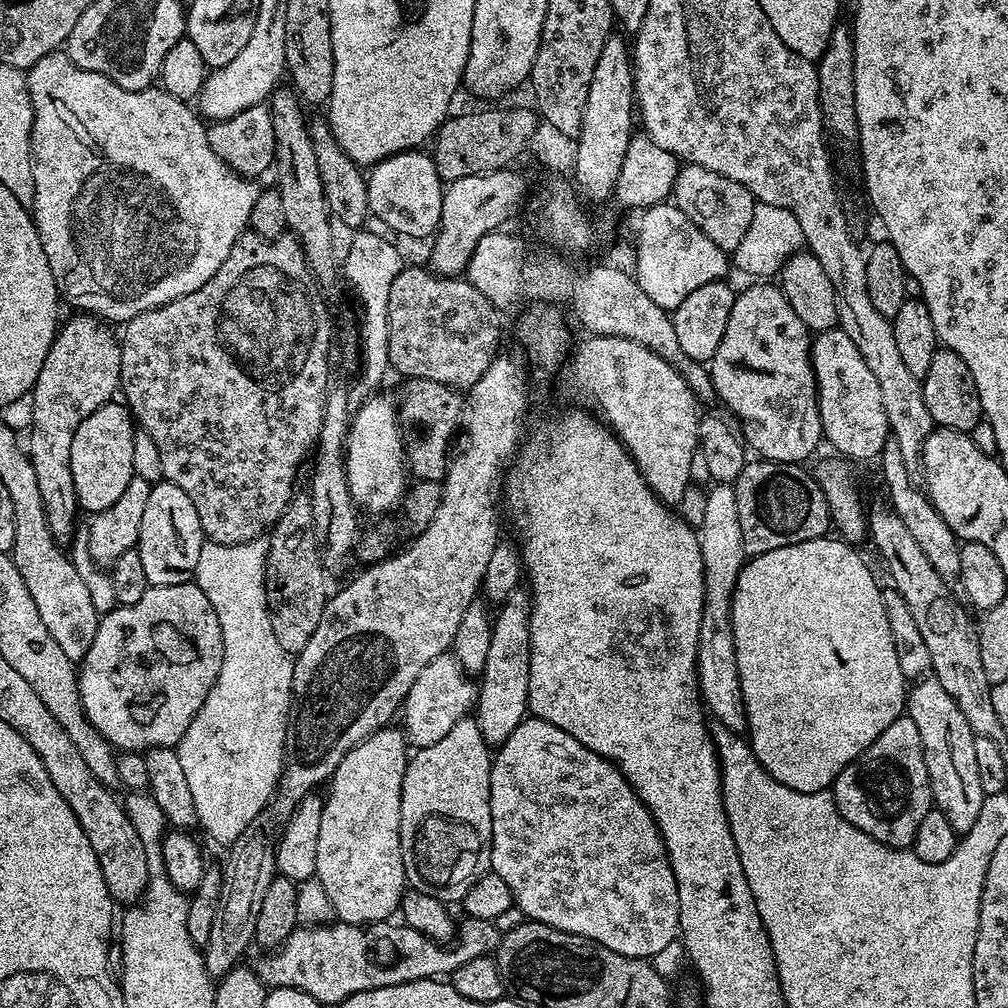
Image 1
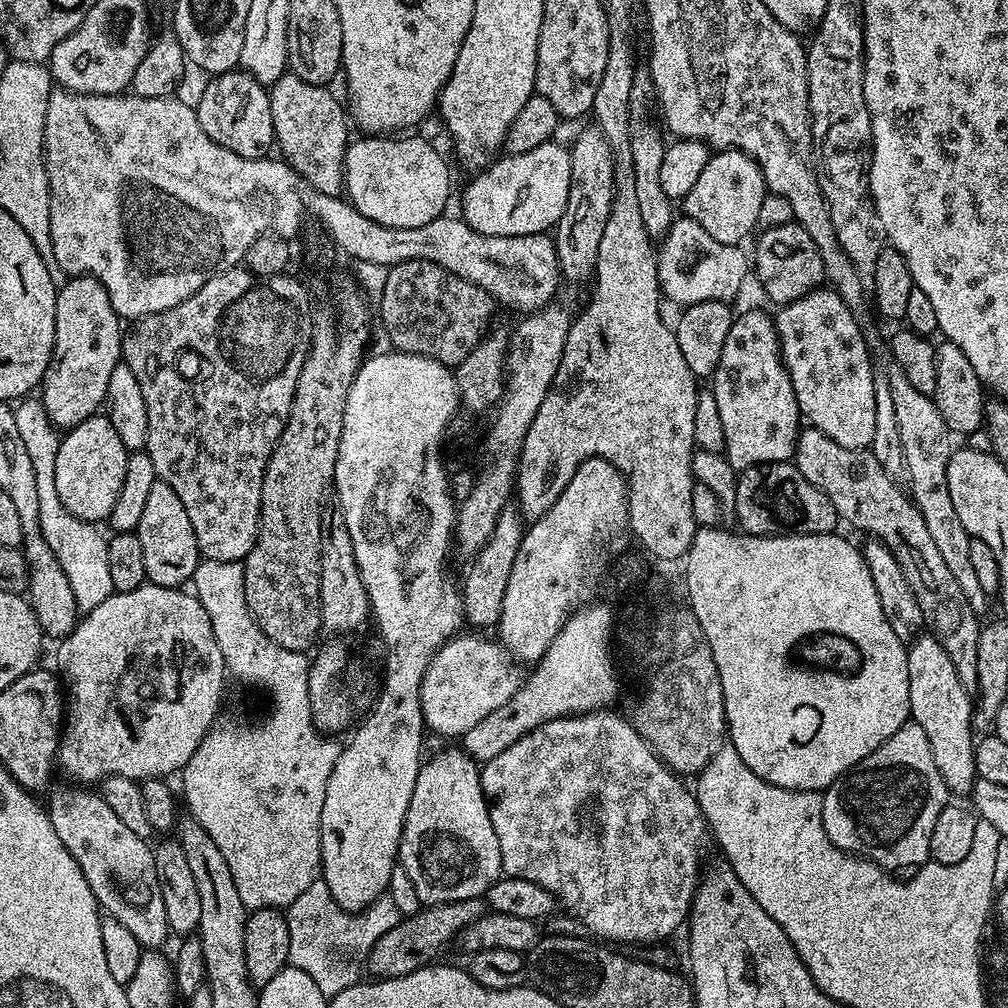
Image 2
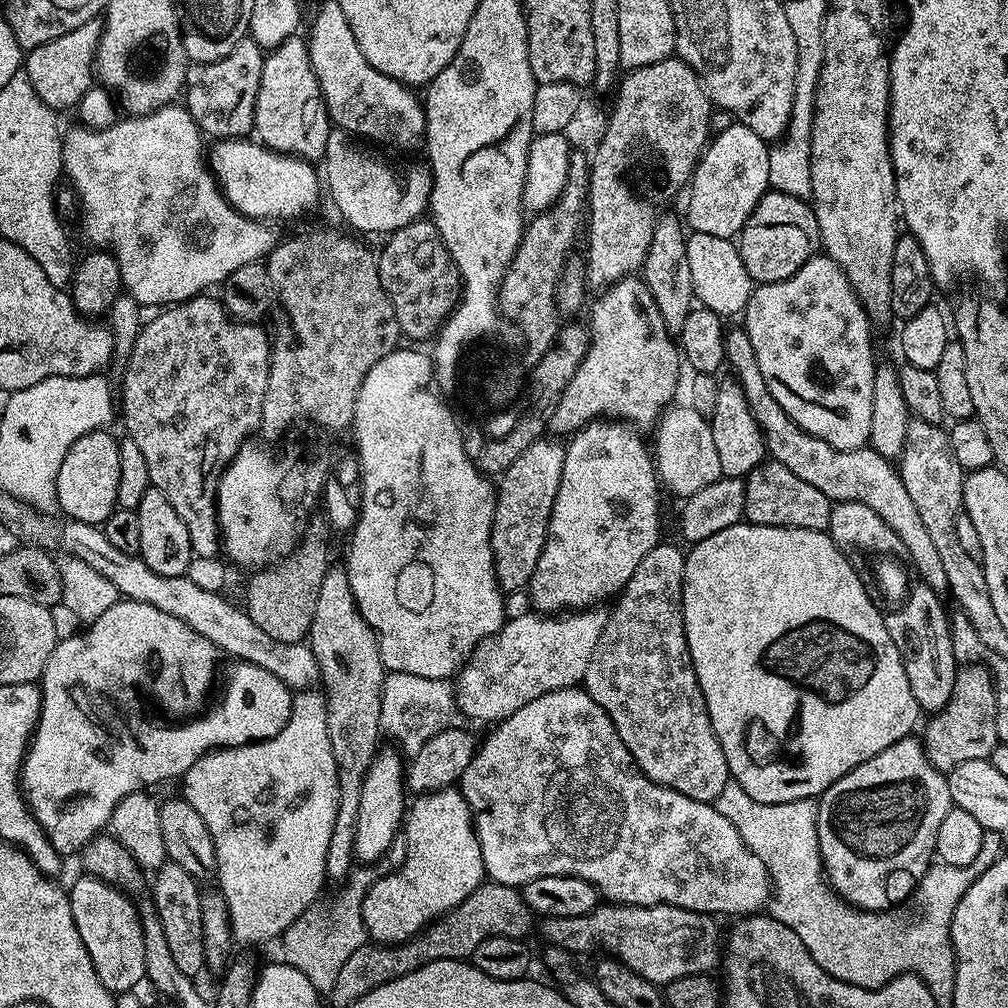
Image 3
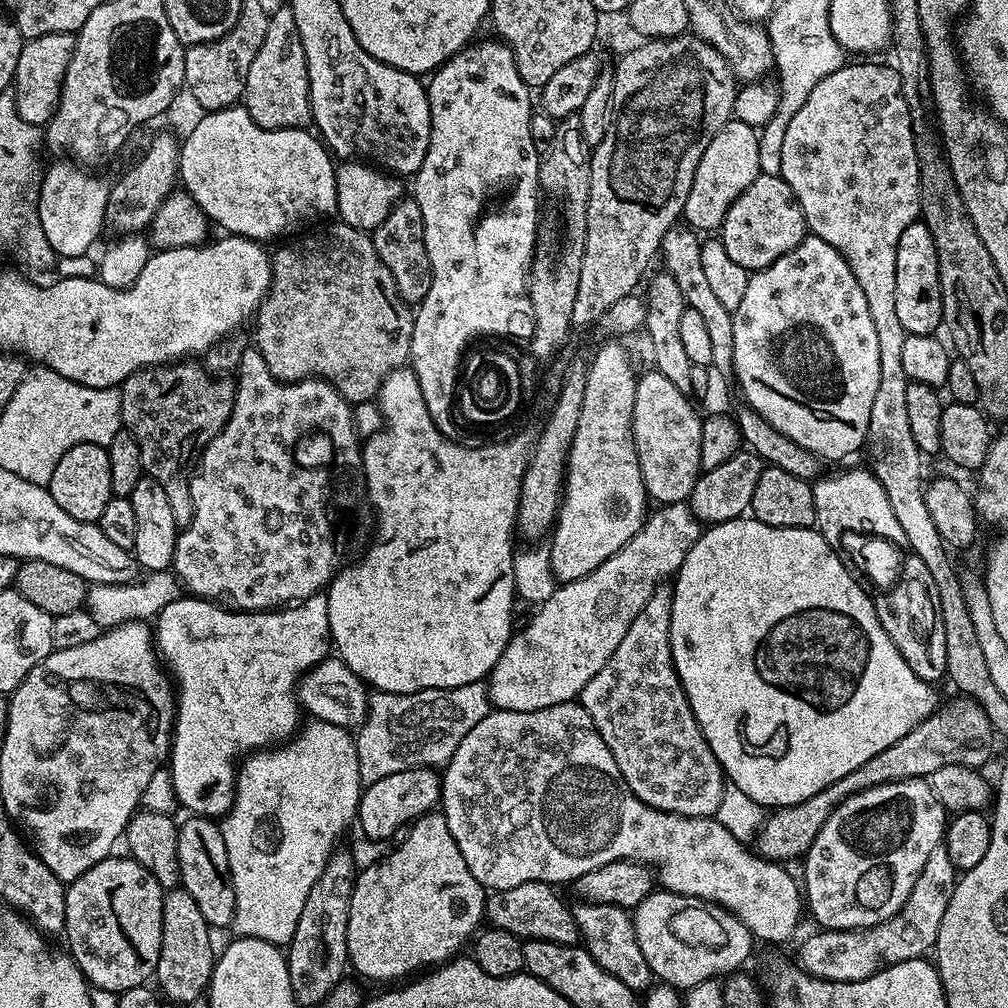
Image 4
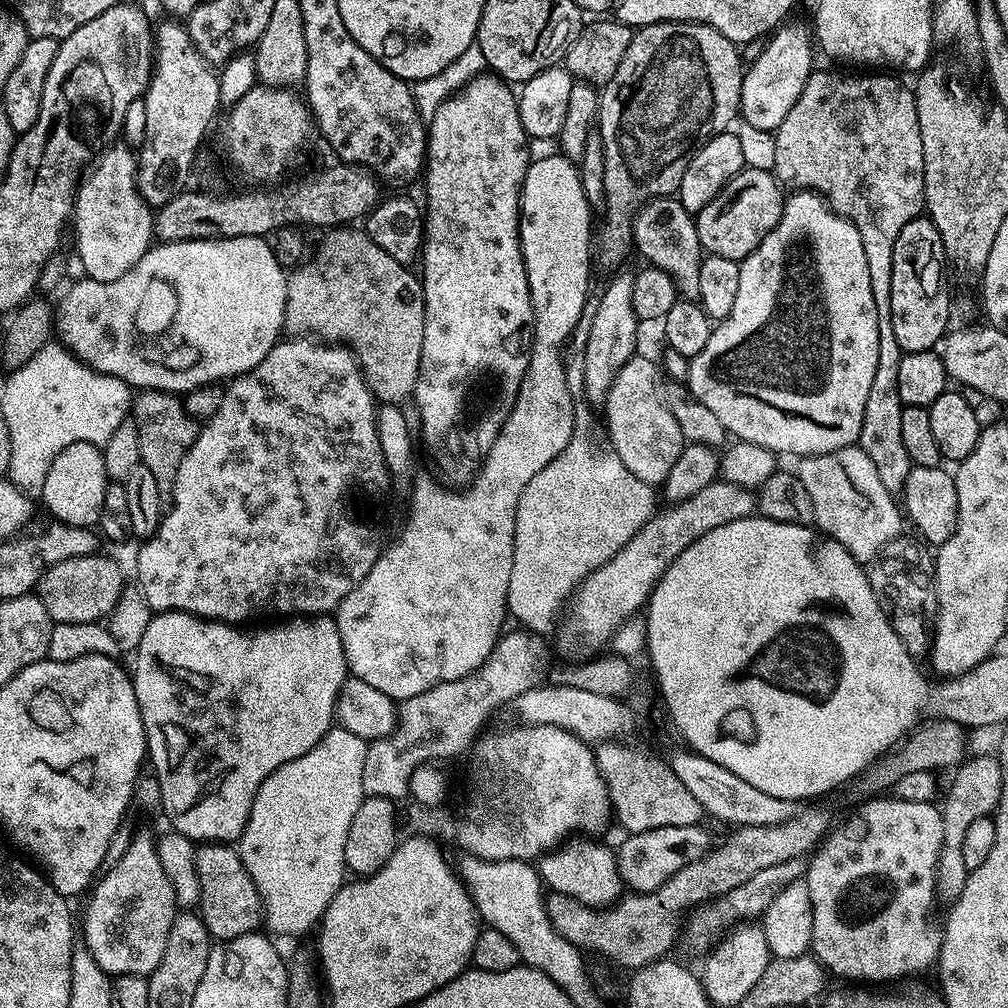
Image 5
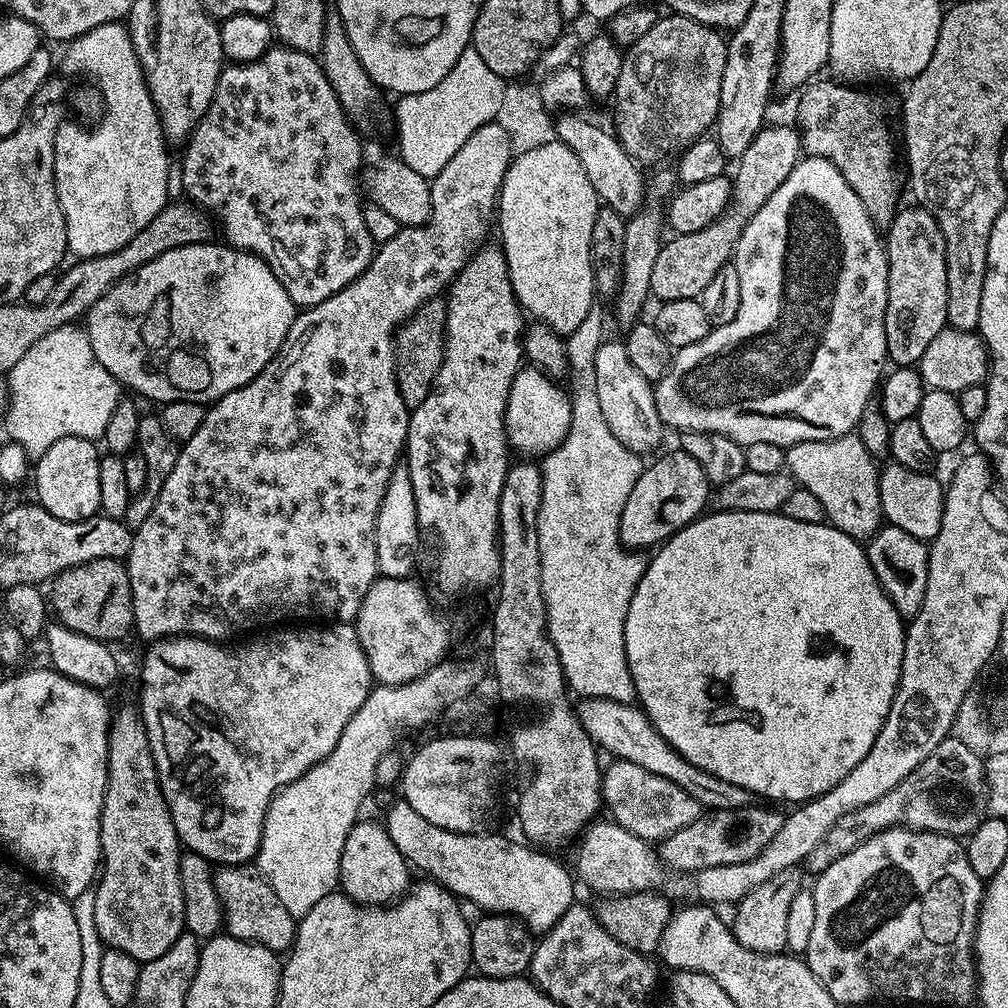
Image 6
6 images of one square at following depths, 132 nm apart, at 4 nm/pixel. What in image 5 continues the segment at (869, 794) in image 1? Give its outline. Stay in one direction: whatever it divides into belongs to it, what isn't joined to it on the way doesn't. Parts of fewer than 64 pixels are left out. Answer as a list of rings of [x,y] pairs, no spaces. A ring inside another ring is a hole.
[[[870,798],[867,799],[861,806],[860,809],[857,810],[856,813],[853,814],[852,817],[849,818],[848,821],[845,822],[844,825],[841,826],[840,829],[837,830],[836,833],[833,831],[831,835],[827,837],[823,841],[823,844],[816,850],[815,854],[811,857],[811,860],[807,863],[806,866],[806,883],[808,885],[808,889],[810,890],[810,902],[812,903],[812,913],[814,914],[814,926],[812,927],[812,947],[810,949],[811,955],[820,961],[820,963],[824,966],[825,969],[834,977],[841,976],[844,980],[865,980],[865,985],[868,986],[884,986],[887,980],[900,980],[896,982],[904,982],[909,978],[916,978],[919,972],[928,972],[937,967],[938,961],[940,959],[940,937],[942,935],[941,929],[939,927],[936,928],[928,928],[928,911],[932,908],[932,899],[936,900],[938,893],[936,890],[936,867],[938,866],[938,858],[940,857],[940,851],[942,850],[942,811],[935,803],[932,802],[906,802],[905,800],[897,800],[895,798]]]

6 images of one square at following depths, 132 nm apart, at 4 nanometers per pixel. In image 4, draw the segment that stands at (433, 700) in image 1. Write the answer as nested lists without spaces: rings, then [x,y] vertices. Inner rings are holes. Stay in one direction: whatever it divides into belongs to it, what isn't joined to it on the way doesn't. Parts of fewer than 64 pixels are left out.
[[[687,503],[657,507],[638,534],[618,554],[610,554],[598,570],[556,587],[550,598],[533,611],[536,613],[528,625],[508,639],[502,658],[488,673],[491,707],[501,712],[533,712],[575,701],[586,682],[610,662],[610,654],[626,638],[638,610],[650,602],[667,576],[675,577],[701,531],[702,524]]]

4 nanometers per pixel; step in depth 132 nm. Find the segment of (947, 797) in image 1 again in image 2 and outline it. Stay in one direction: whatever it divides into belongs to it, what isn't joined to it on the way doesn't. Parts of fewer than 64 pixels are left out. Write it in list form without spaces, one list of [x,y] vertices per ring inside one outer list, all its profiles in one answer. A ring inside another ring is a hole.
[[[931,634],[917,635],[907,645],[908,650],[908,711],[911,723],[922,726],[926,730],[926,738],[930,738],[930,754],[934,754],[934,766],[938,766],[938,774],[946,782],[949,793],[971,793],[972,785],[978,777],[974,766],[974,700],[969,692],[958,682],[958,674],[954,674],[954,662],[950,662],[950,654],[938,646]]]

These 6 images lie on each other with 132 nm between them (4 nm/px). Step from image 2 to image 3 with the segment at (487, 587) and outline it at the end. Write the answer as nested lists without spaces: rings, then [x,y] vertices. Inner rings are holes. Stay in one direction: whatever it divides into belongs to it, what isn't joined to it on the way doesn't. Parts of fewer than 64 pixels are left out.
[[[541,438],[531,444],[519,456],[510,470],[503,472],[496,484],[496,506],[492,523],[492,553],[494,554],[494,570],[500,590],[505,594],[523,593],[527,589],[530,578],[534,574],[534,566],[538,566],[538,558],[542,554],[542,546],[548,537],[550,514],[554,510],[554,498],[558,498],[558,486],[562,482],[562,466],[564,465],[563,443]]]

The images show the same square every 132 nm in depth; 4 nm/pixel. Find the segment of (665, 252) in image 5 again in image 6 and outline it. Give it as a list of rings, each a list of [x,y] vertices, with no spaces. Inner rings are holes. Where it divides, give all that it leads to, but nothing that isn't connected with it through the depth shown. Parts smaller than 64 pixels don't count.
[[[568,110],[555,117],[557,141],[574,150],[578,162],[582,162],[582,170],[586,170],[586,178],[590,178],[594,190],[607,207],[625,218],[635,216],[646,203],[646,176],[640,173],[641,165],[632,159],[609,129],[607,132],[602,125],[580,115],[584,114]]]

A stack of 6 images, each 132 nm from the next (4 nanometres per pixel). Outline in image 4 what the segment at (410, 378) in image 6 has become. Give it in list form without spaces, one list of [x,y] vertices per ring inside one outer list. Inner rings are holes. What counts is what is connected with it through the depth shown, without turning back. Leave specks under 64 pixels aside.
[[[328,222],[288,243],[292,242],[293,244],[288,244],[285,248],[278,249],[276,256],[274,252],[274,255],[271,257],[272,281],[268,287],[268,292],[264,296],[264,300],[261,302],[260,307],[256,309],[254,317],[254,325],[256,324],[254,347],[257,352],[262,354],[266,366],[270,366],[270,374],[274,374],[274,378],[285,382],[310,380],[313,378],[324,380],[328,384],[333,384],[338,390],[338,394],[342,394],[351,405],[371,401],[379,393],[384,379],[394,370],[405,367],[409,363],[410,338],[412,337],[412,322],[414,319],[413,309],[398,294],[398,286],[394,282],[394,274],[390,274],[386,262],[382,262],[382,258],[378,258],[378,250],[374,250],[374,242],[367,231],[343,222]]]

